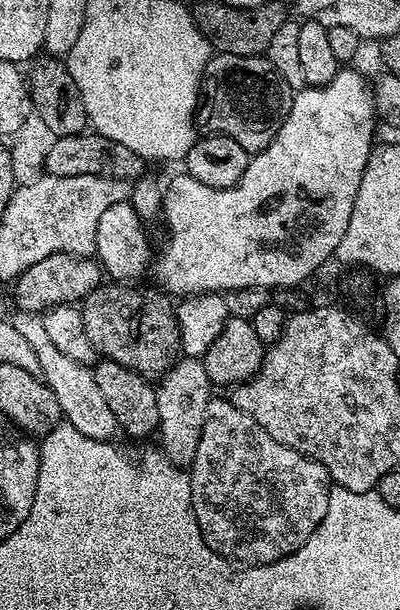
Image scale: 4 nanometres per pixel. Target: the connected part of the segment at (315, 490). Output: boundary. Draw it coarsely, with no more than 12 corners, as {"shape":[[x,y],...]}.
{"shape":[[230,398],[189,474],[205,545],[248,567],[301,549],[321,465]]}

